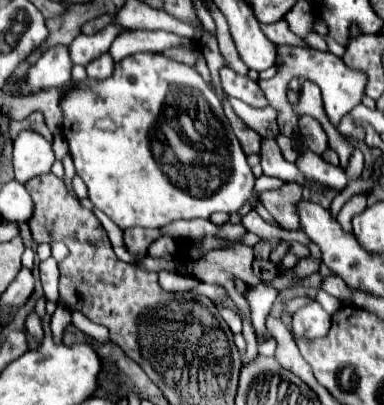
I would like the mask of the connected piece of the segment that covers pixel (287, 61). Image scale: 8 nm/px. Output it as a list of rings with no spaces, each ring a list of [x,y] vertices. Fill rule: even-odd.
[[[277,46],[277,64],[279,64],[277,74],[271,80],[261,80],[259,86],[265,92],[269,104],[277,110],[279,131],[285,136],[295,138],[299,132],[299,118],[293,112],[293,108],[286,97],[288,84],[293,78],[311,80],[311,82],[315,82],[321,88],[325,112],[327,112],[327,118],[331,120],[333,126],[339,126],[341,118],[345,114],[349,114],[353,110],[353,106],[361,104],[363,82],[367,82],[367,78],[363,78],[363,74],[355,74],[355,70],[347,70],[347,66],[343,66],[343,60],[337,58],[331,52],[321,52],[321,50],[315,50],[315,48],[307,48],[307,46],[305,48],[299,48],[299,46]]]

